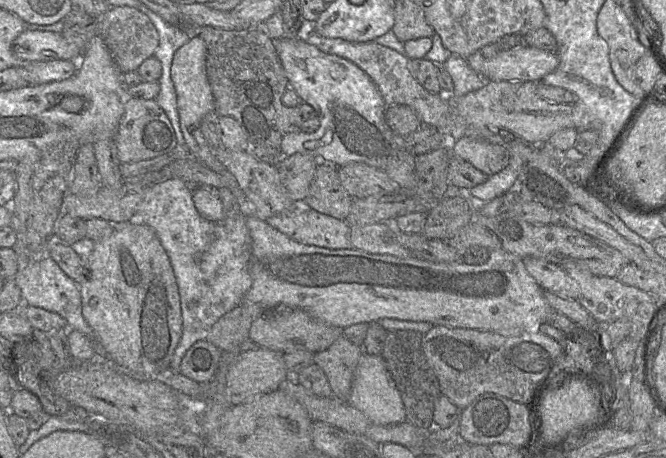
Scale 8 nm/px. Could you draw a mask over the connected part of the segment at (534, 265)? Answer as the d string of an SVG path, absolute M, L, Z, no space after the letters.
M527 257L523 259L527 272L545 291L569 300L579 298L579 285L563 268L544 259Z

